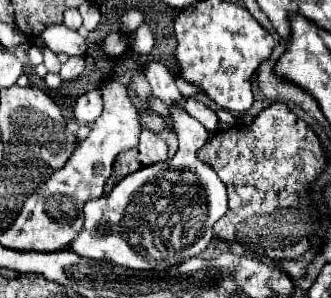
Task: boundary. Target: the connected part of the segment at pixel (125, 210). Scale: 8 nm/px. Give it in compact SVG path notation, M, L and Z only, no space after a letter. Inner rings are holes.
M152 61L146 65L146 79L152 93L170 107L180 147L172 159L126 175L108 195L88 201L82 231L66 251L94 261L112 261L132 271L168 271L208 247L214 237L212 225L228 211L228 197L216 171L196 157L196 151L208 139L208 131L174 107L182 95L170 69L160 61Z

